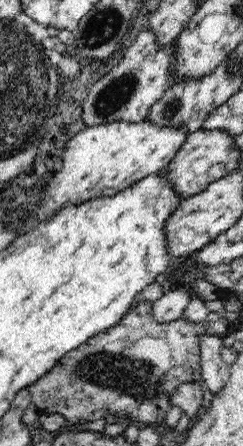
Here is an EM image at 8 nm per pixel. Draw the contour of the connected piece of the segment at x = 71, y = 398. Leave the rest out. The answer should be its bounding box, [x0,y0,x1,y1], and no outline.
[31,301,224,426]

